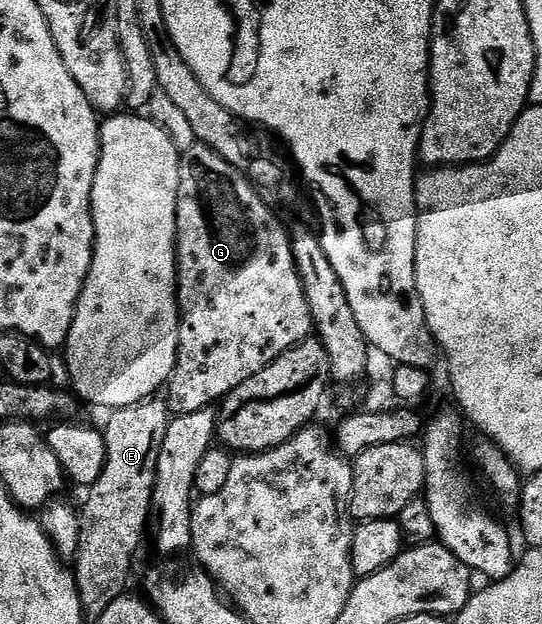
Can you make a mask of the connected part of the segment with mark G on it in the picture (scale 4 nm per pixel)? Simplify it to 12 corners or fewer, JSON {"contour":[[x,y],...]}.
{"contour":[[224,157],[178,161],[171,416],[311,334],[292,235]]}

